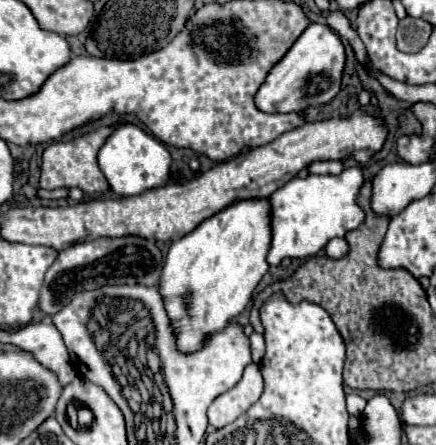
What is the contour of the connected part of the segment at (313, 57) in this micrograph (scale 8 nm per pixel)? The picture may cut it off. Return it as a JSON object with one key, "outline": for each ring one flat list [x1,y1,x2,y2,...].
{"outline":[[311,23,293,43,287,55,271,69,265,83,257,91,255,103,261,111,267,113,305,111,313,105,329,103,341,89,341,75,345,61,347,57,341,37,329,25]]}

